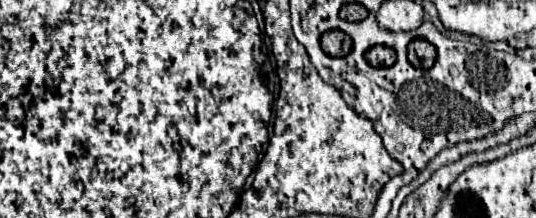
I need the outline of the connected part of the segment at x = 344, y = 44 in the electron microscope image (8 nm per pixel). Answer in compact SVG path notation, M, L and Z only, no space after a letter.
M338 29L326 31L326 33L320 37L320 43L322 43L322 49L324 49L328 55L332 55L332 57L344 57L344 55L348 55L350 49L352 49L352 39L350 39L346 33L338 31Z

